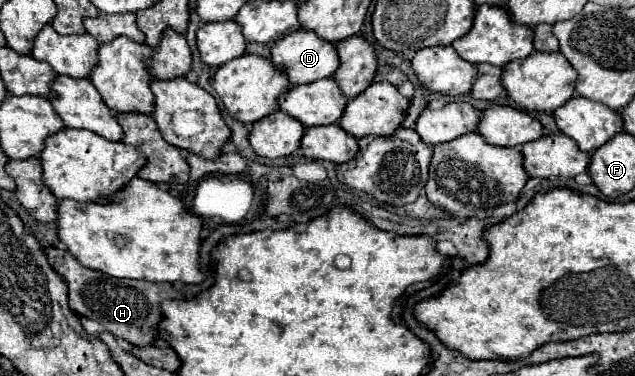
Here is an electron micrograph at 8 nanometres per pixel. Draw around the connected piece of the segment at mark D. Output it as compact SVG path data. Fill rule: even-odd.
M300 29L282 37L278 43L274 43L272 63L278 69L284 69L288 73L288 79L292 85L302 85L302 83L314 83L324 77L332 77L340 65L340 59L336 53L336 45L332 45L330 41L324 41L314 31Z

